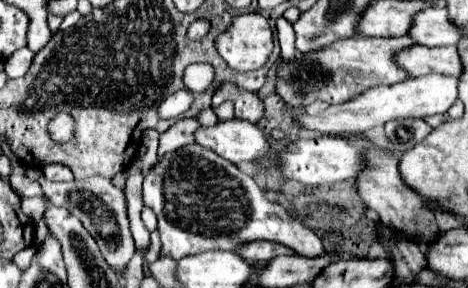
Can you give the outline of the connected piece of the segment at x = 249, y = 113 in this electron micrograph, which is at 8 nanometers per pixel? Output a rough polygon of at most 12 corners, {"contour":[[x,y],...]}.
{"contour":[[220,87],[214,99],[232,101],[236,117],[258,123],[264,105],[256,93]]}

